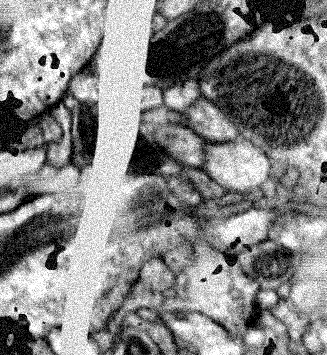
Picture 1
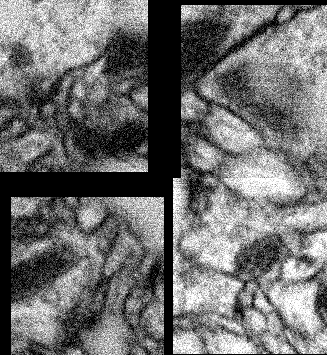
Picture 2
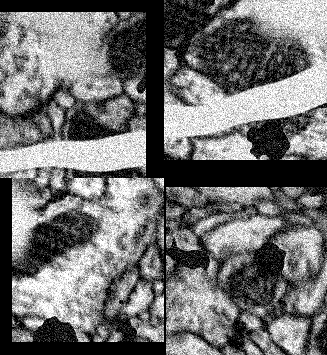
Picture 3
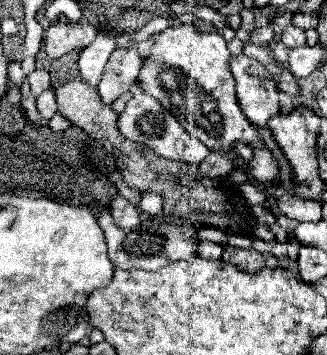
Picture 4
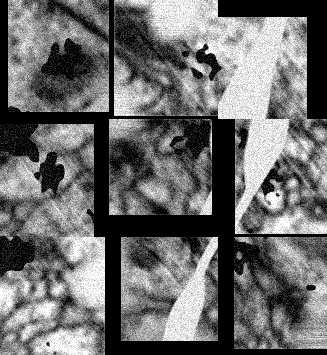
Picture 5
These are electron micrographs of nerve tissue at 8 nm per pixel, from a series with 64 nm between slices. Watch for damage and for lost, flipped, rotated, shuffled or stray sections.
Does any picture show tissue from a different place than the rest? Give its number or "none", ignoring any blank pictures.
4

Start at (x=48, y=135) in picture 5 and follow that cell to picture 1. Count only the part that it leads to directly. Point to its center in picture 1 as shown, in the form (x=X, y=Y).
(x=203, y=117)

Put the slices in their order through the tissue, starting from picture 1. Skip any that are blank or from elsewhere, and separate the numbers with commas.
1, 3, 2, 5

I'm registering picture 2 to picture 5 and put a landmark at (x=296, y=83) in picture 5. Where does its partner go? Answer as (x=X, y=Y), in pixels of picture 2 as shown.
(x=3, y=57)

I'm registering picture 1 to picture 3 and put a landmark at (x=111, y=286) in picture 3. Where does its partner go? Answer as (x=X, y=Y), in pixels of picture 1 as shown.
(x=109, y=283)

